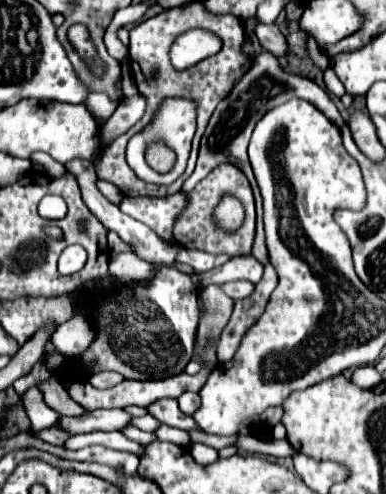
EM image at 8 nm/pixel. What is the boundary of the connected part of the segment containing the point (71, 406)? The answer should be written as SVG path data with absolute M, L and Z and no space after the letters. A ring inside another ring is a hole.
M51 376L43 382L37 384L37 388L43 392L43 398L47 402L47 406L51 406L55 412L59 412L61 416L81 416L83 412L83 406L81 404L75 404L71 400L67 400L67 394L63 392L63 384L57 376Z

